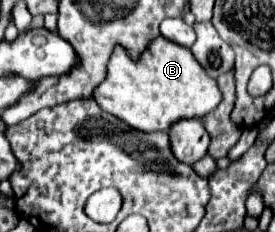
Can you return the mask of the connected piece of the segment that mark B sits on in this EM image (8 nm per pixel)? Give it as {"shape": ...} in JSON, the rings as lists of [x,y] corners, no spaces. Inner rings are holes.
{"shape":[[[160,36],[150,42],[138,62],[130,60],[124,48],[116,48],[108,64],[108,76],[94,92],[94,100],[98,100],[106,112],[114,112],[114,116],[126,120],[132,128],[166,132],[178,120],[202,118],[212,112],[222,102],[222,92],[218,82],[204,72],[188,48]]]}

